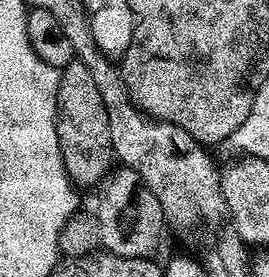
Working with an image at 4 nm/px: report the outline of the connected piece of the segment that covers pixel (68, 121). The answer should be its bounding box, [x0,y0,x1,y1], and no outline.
[56,60,114,187]

